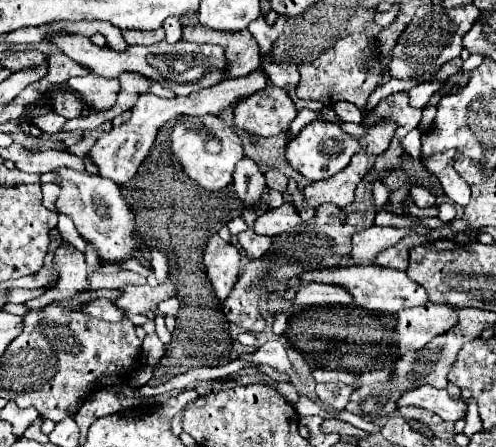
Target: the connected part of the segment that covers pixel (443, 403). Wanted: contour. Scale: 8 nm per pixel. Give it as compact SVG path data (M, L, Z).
M429 385L407 391L399 399L399 405L401 407L403 405L413 405L413 407L427 409L431 413L437 413L443 421L451 421L451 423L463 419L465 413L467 413L465 399L451 397L447 393L447 389L435 389L435 387L429 387Z

